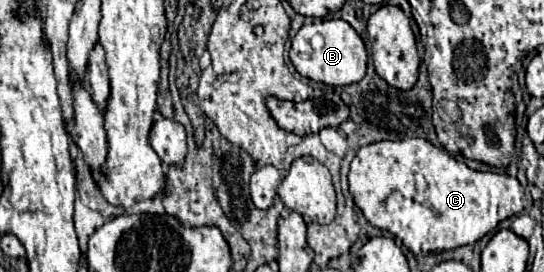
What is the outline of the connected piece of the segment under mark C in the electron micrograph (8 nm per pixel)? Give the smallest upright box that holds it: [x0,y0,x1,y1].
[349,137,525,255]

